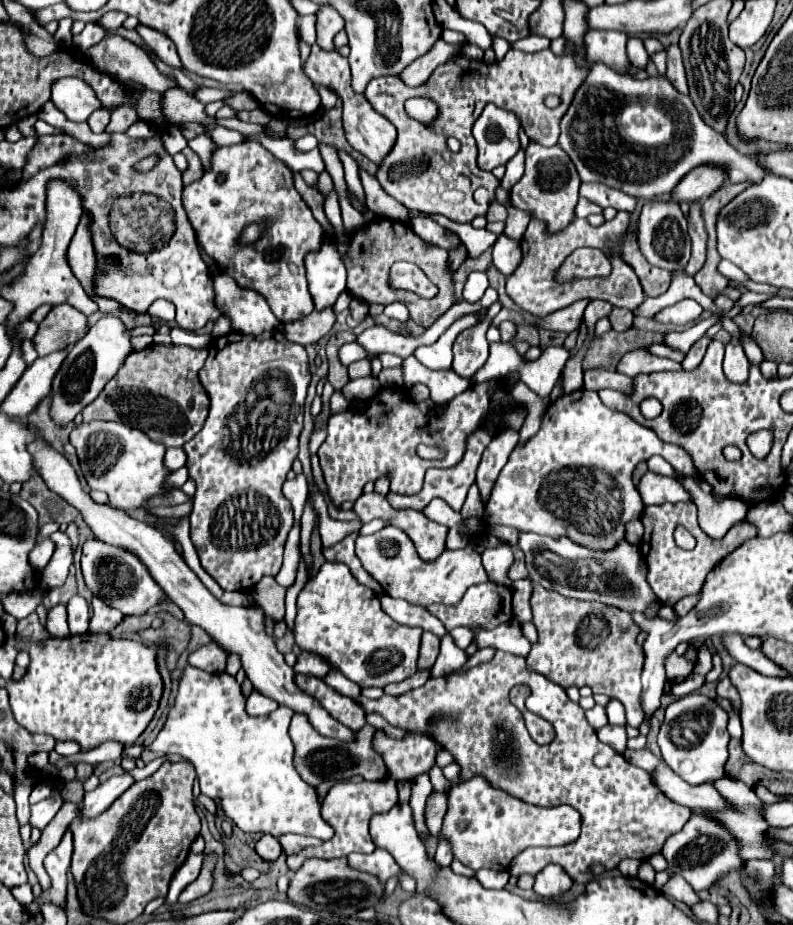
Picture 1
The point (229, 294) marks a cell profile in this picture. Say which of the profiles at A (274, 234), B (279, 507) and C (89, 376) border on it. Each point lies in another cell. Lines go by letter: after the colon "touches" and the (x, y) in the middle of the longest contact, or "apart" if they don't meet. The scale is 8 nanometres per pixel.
A: touches (253, 291)
B: touches (255, 334)
C: apart

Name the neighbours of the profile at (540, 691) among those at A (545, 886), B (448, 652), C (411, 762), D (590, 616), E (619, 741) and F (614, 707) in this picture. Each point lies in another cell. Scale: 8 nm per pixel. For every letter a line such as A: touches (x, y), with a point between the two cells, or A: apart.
A: touches (559, 866)
B: touches (441, 676)
C: touches (426, 735)
D: touches (543, 674)
E: touches (607, 744)
F: apart

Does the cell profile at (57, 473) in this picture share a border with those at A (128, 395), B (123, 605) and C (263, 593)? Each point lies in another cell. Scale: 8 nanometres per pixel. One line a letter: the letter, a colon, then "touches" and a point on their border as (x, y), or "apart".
A: apart
B: touches (135, 556)
C: touches (259, 607)

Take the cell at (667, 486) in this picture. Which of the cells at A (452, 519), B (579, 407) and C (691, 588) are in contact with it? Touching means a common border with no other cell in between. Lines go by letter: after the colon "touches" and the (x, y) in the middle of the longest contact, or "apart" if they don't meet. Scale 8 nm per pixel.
A: apart
B: touches (640, 496)
C: touches (668, 502)

